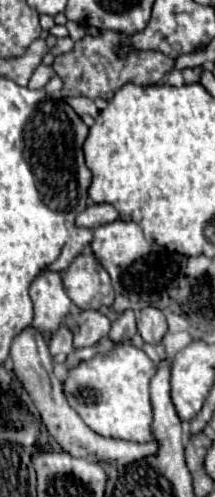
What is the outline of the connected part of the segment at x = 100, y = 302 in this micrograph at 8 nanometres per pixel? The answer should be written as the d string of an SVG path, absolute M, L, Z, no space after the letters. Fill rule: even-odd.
M77 255L63 271L63 287L79 309L101 309L113 303L113 287L107 271L93 255Z

